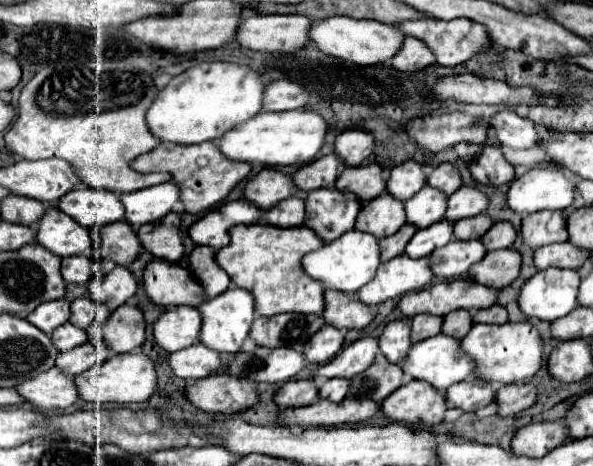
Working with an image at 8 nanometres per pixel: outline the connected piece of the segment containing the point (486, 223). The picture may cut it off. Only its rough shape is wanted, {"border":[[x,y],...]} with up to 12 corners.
{"border":[[486,213],[454,223],[460,241],[480,239],[492,227]]}

